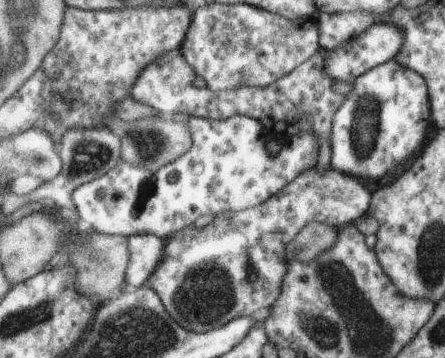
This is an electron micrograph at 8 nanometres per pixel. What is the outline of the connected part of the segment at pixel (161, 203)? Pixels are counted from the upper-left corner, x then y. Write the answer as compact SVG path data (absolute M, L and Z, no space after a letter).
M232 116L225 118L191 117L187 121L191 134L190 149L173 162L162 166L150 175L146 166L130 167L120 160L114 169L106 174L83 182L71 194L73 206L77 209L80 223L90 226L99 235L152 235L164 241L170 234L178 233L192 224L202 214L217 215L222 212L236 212L259 205L283 186L294 181L300 173L313 169L319 156L319 143L312 131L296 134L292 145L283 147L279 154L271 156L264 147L262 124L254 117Z

